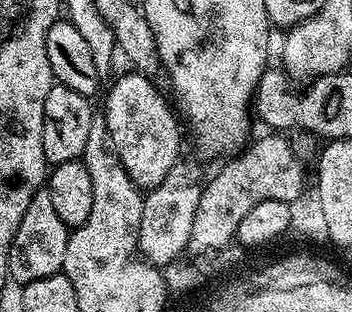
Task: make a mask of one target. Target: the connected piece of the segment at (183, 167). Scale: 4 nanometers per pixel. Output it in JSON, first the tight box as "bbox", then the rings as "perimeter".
{"bbox":[138,160,205,268],"perimeter":[[[180,160],[161,180],[159,186],[146,191],[141,212],[141,232],[139,233],[138,253],[153,266],[160,268],[176,261],[191,245],[193,216],[197,216],[197,204],[205,185],[199,179],[199,170],[191,162]]]}

